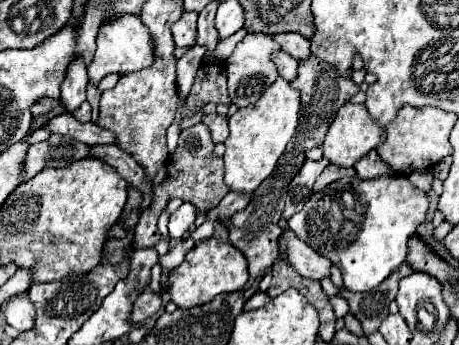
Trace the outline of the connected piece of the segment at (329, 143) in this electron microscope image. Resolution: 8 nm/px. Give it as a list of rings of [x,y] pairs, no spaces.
[[[343,104],[335,116],[335,120],[331,122],[325,140],[321,144],[323,156],[329,158],[331,164],[337,166],[353,166],[359,158],[363,158],[369,150],[373,150],[379,142],[383,142],[385,138],[385,130],[369,116],[365,104]]]

